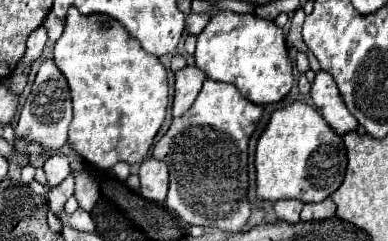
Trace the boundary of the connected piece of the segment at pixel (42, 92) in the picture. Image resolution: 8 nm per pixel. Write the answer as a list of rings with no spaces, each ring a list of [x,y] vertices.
[[[44,59],[38,69],[32,91],[22,107],[20,119],[16,123],[16,135],[28,141],[38,141],[48,149],[60,149],[68,141],[70,119],[72,119],[72,101],[66,77],[60,73],[60,69],[56,69],[56,63],[52,59]]]

